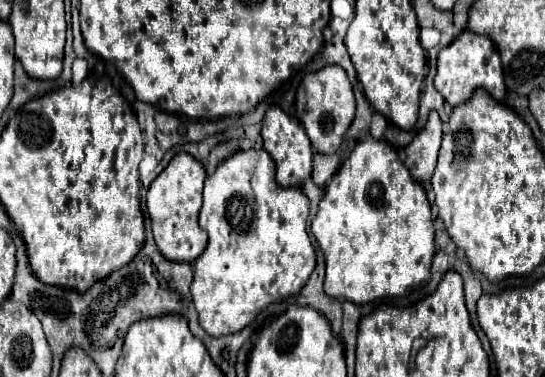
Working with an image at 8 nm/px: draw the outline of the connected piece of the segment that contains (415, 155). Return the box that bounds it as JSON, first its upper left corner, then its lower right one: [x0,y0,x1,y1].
[405,111,441,183]

